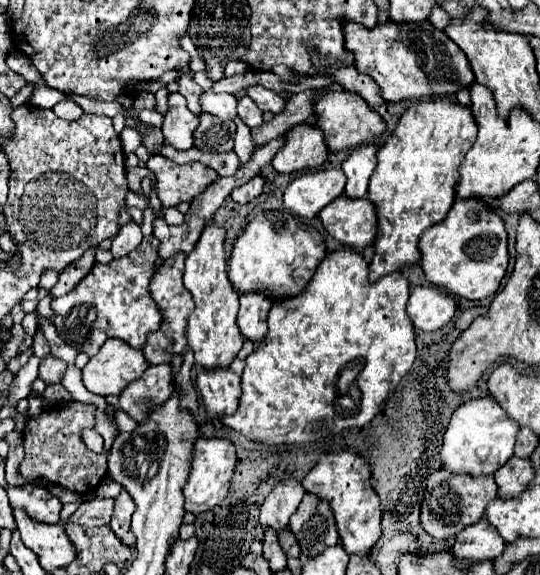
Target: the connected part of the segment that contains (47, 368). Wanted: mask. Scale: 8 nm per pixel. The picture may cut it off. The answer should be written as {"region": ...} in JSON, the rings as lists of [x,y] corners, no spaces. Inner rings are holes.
{"region":[[[48,354],[46,358],[42,358],[40,362],[40,372],[38,372],[38,378],[46,382],[46,386],[52,386],[52,384],[60,384],[62,382],[62,376],[66,372],[68,364],[52,354]]]}

